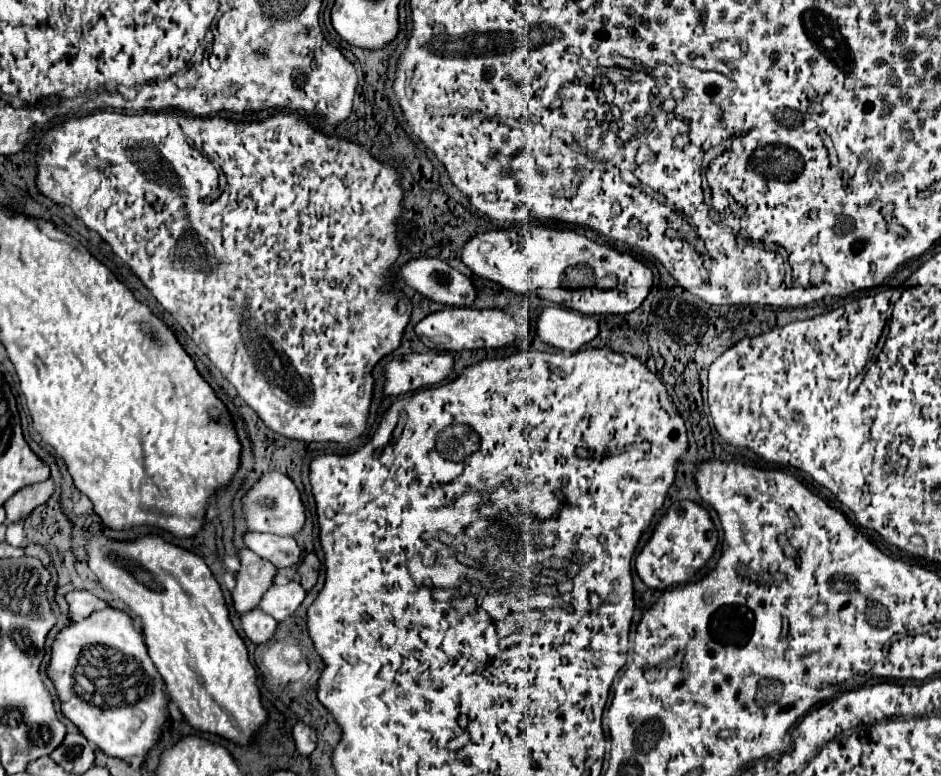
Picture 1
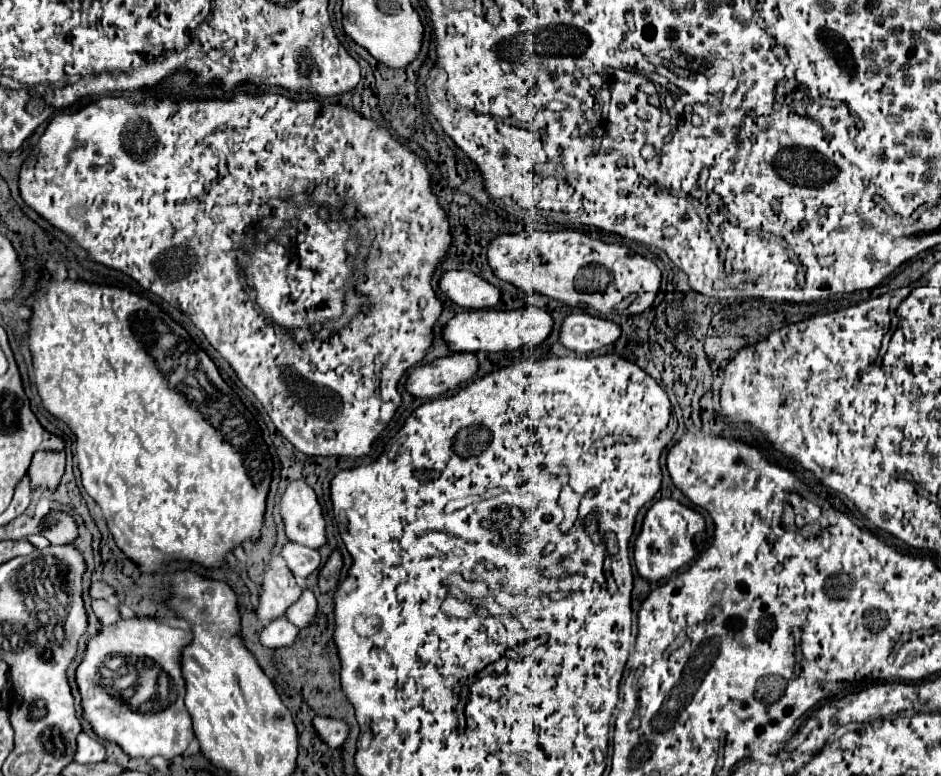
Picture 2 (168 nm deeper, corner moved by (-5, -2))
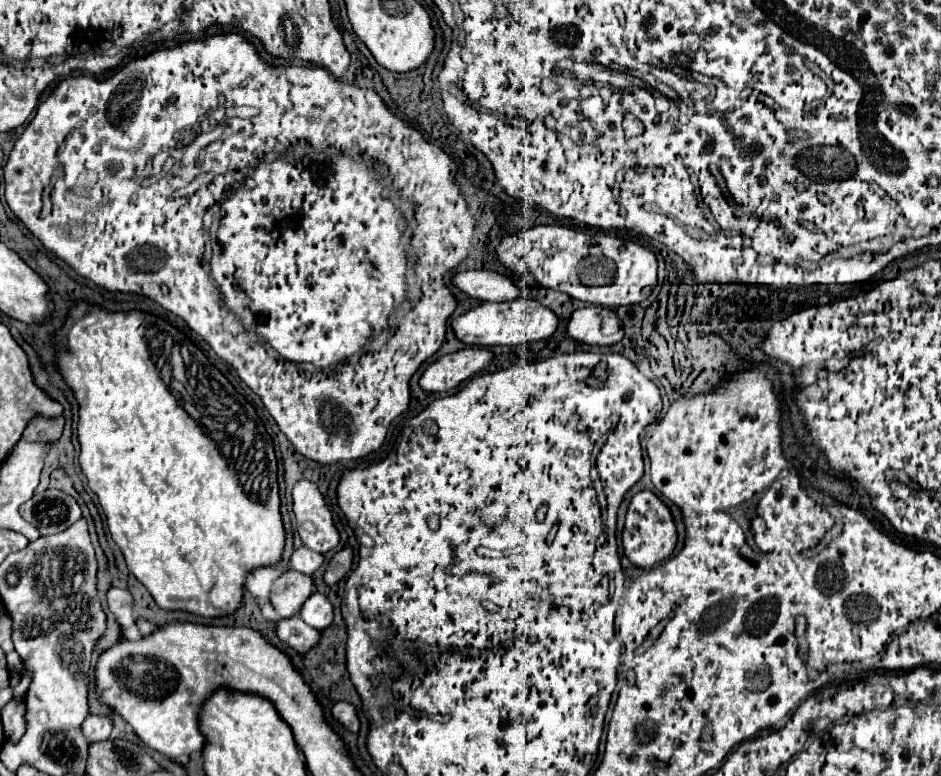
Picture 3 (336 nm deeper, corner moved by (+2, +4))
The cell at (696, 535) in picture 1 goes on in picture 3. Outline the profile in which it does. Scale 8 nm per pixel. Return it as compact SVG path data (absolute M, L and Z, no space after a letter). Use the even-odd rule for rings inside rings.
M637 492L629 502L621 540L625 556L639 568L649 568L667 560L677 544L677 528L669 508L653 492Z

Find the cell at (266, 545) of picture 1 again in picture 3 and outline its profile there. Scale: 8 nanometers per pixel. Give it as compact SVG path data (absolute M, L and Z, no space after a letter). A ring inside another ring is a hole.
M307 546L295 550L291 556L291 566L303 574L313 574L315 570L321 568L321 564L323 564L323 554L317 554Z

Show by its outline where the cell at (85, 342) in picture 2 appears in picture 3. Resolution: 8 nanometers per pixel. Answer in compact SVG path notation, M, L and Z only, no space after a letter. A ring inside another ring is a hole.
M85 302L75 304L69 310L69 320L55 336L57 366L73 388L79 402L79 444L81 444L81 470L89 480L89 488L99 496L101 508L107 516L109 532L115 544L123 550L125 562L135 578L151 592L155 602L163 610L183 610L203 618L221 618L233 614L243 604L243 592L247 576L255 568L273 566L281 560L285 548L285 530L281 518L279 482L277 482L277 458L273 440L267 434L255 408L231 386L231 382L205 358L205 354L177 328L167 324L163 318L143 312L107 312L99 306Z

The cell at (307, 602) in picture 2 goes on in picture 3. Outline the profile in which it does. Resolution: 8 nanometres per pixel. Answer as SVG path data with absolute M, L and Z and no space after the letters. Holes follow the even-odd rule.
M315 592L315 594L303 604L303 608L301 608L301 618L303 618L309 626L313 626L313 628L317 628L317 630L325 630L325 628L329 628L331 622L333 622L333 604L329 602L327 596Z

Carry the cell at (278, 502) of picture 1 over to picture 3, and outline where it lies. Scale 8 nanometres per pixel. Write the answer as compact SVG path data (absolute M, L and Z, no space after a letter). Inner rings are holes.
M299 480L293 488L293 512L303 544L319 554L333 550L339 544L339 530L317 488L309 480Z

